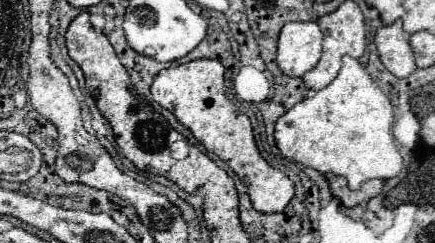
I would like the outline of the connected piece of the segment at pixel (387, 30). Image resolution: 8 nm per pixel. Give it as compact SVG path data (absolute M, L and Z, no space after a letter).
M401 20L393 22L391 26L379 28L375 34L375 44L383 66L397 78L407 78L417 70L409 36L403 32Z

